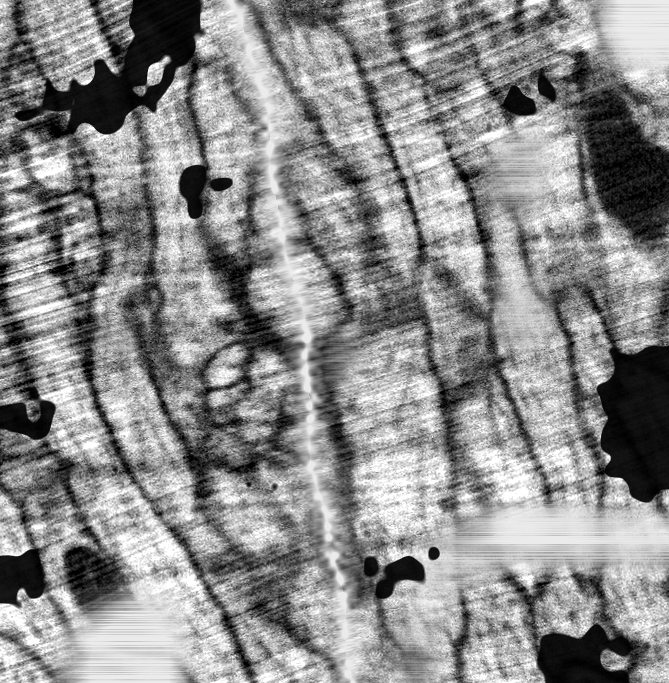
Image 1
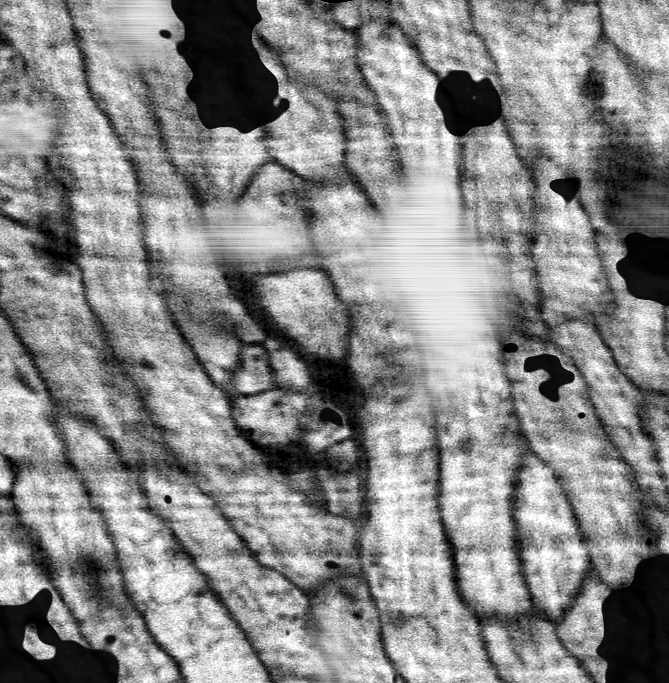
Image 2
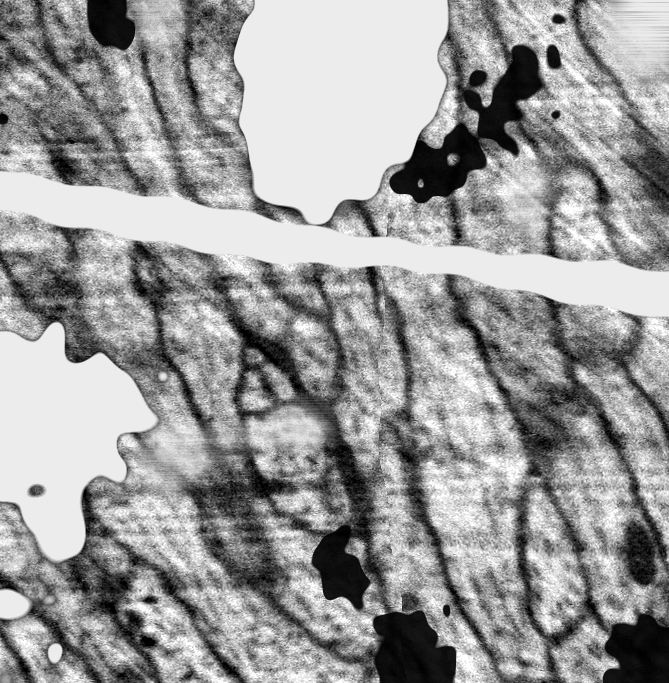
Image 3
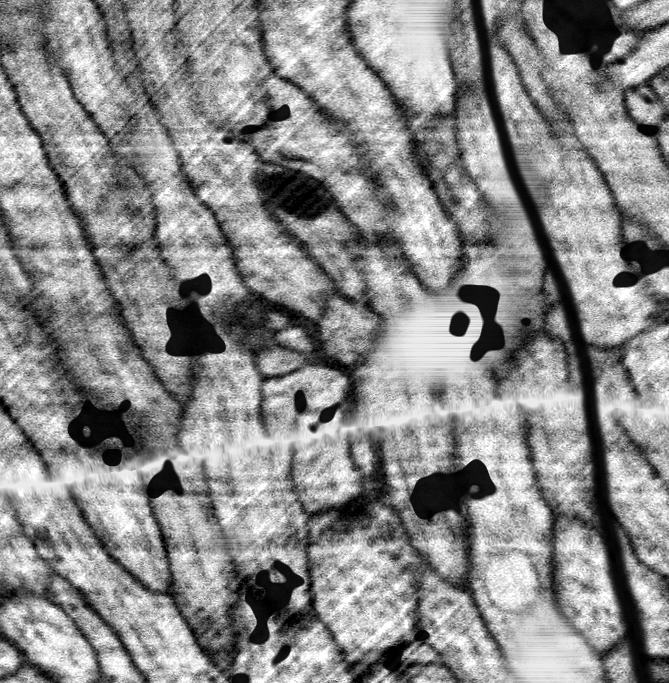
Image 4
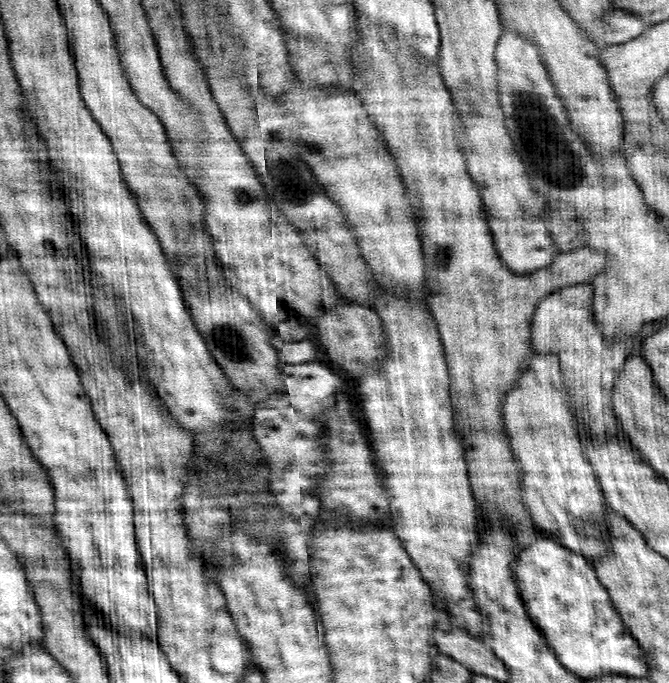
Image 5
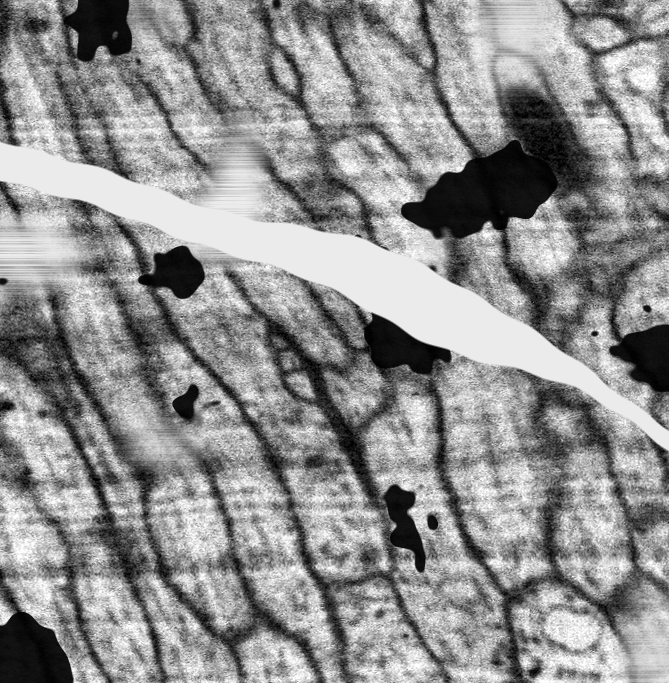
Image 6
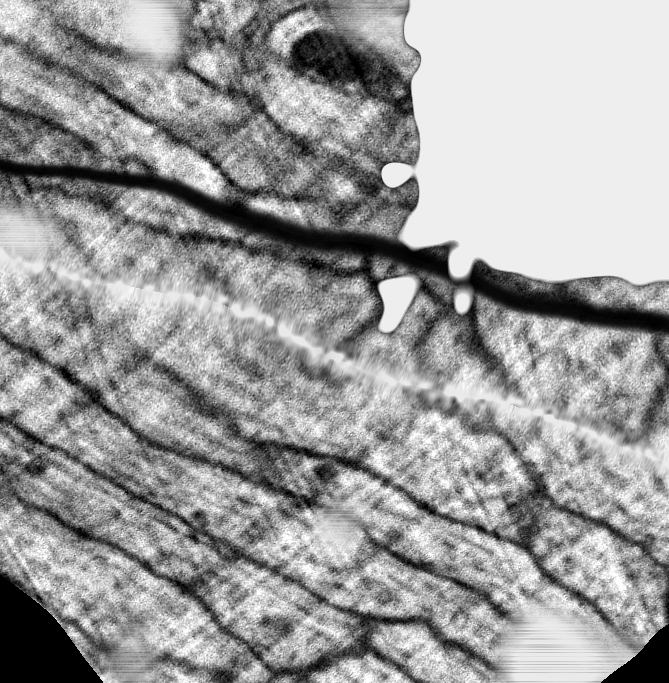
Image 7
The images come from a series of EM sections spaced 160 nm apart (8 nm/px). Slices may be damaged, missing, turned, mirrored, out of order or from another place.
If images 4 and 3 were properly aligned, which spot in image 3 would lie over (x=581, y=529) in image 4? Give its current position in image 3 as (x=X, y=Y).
(x=560, y=538)

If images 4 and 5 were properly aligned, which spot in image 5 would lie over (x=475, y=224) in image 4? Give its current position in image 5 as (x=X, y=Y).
(x=456, y=199)

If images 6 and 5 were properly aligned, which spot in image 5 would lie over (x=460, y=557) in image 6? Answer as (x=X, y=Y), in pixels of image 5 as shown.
(x=466, y=528)

